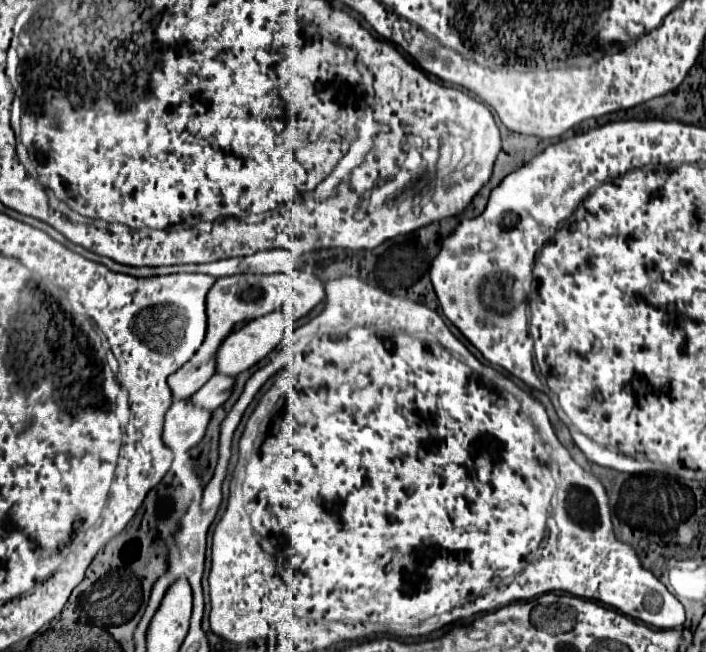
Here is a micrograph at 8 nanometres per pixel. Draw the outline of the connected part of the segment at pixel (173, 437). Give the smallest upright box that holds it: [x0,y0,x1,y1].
[162,400,210,460]

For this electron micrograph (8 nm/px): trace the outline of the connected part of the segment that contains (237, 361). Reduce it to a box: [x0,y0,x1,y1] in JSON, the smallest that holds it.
[216,312,290,376]

